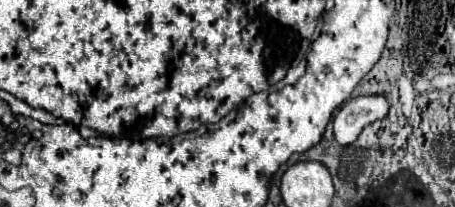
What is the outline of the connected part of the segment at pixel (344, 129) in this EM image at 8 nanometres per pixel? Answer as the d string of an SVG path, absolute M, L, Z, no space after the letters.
M382 95L356 97L348 101L334 117L334 137L340 145L350 145L358 139L368 123L374 123L388 113L388 103Z

